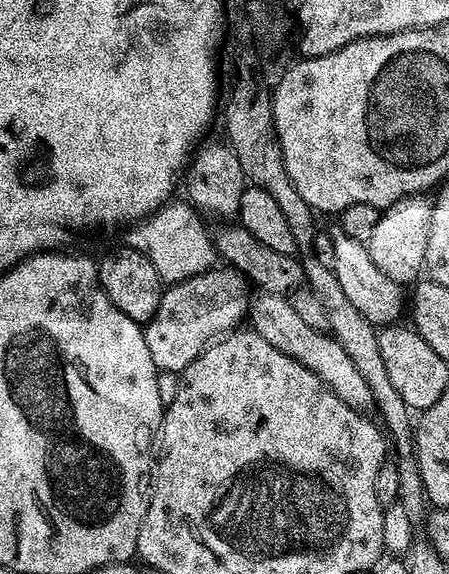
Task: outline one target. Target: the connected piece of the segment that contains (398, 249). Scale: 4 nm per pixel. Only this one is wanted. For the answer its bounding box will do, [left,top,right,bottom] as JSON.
[365,194,433,285]

